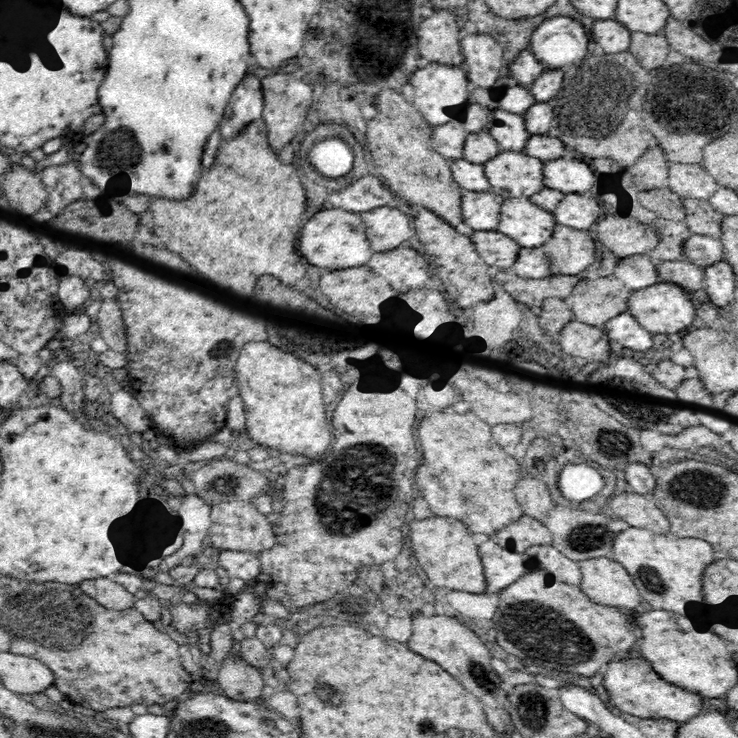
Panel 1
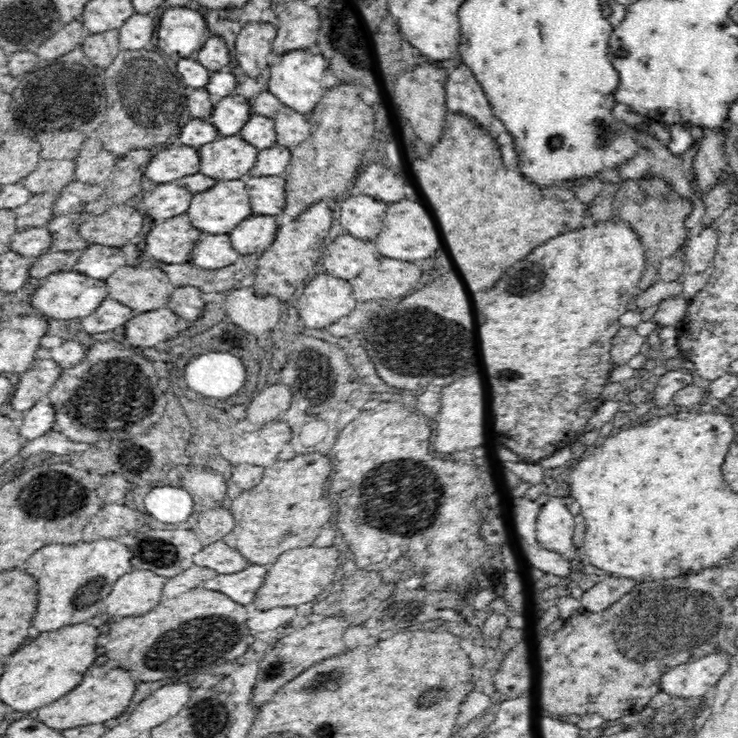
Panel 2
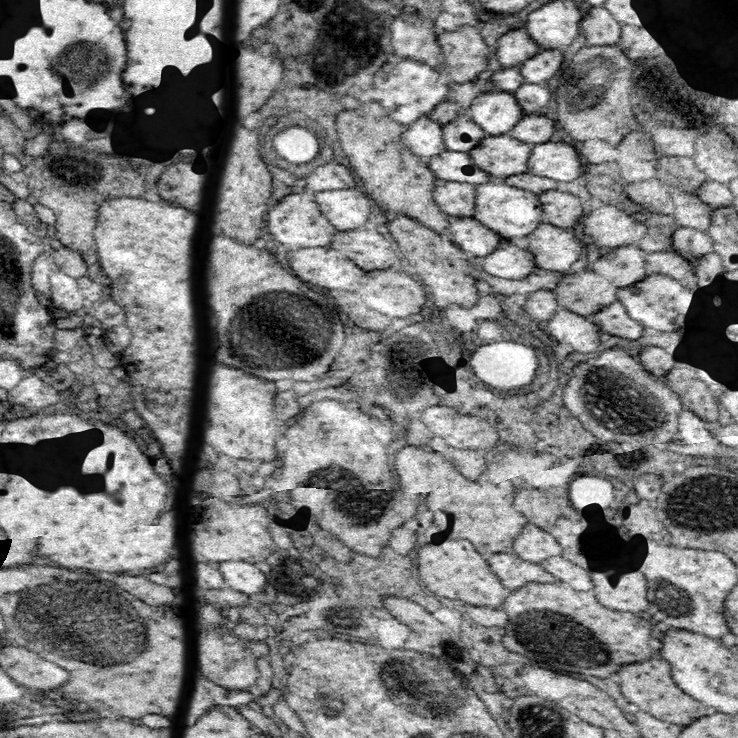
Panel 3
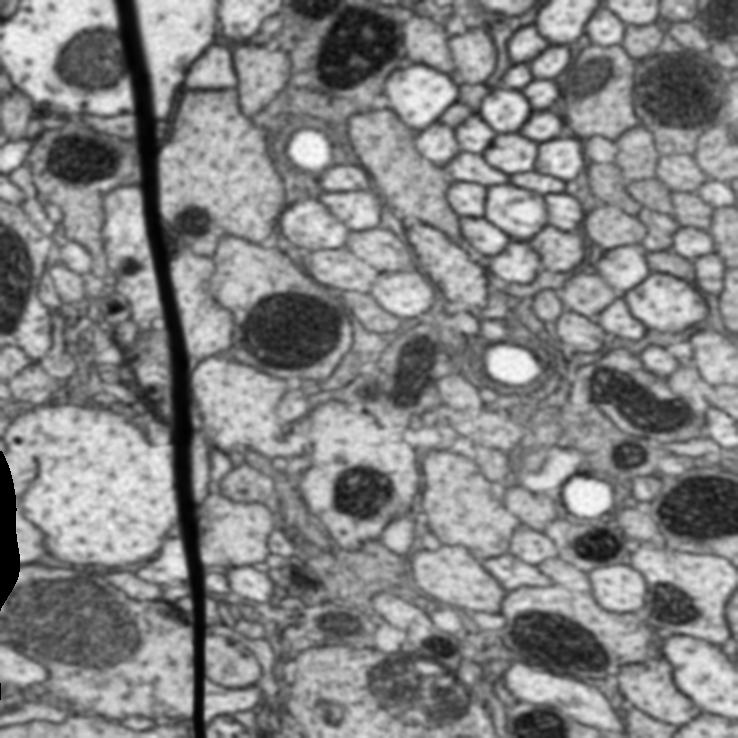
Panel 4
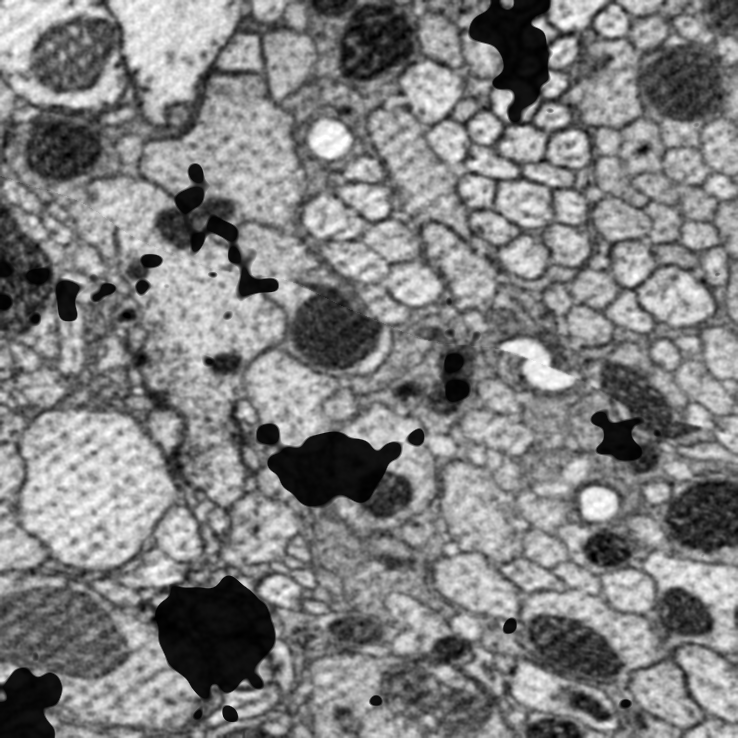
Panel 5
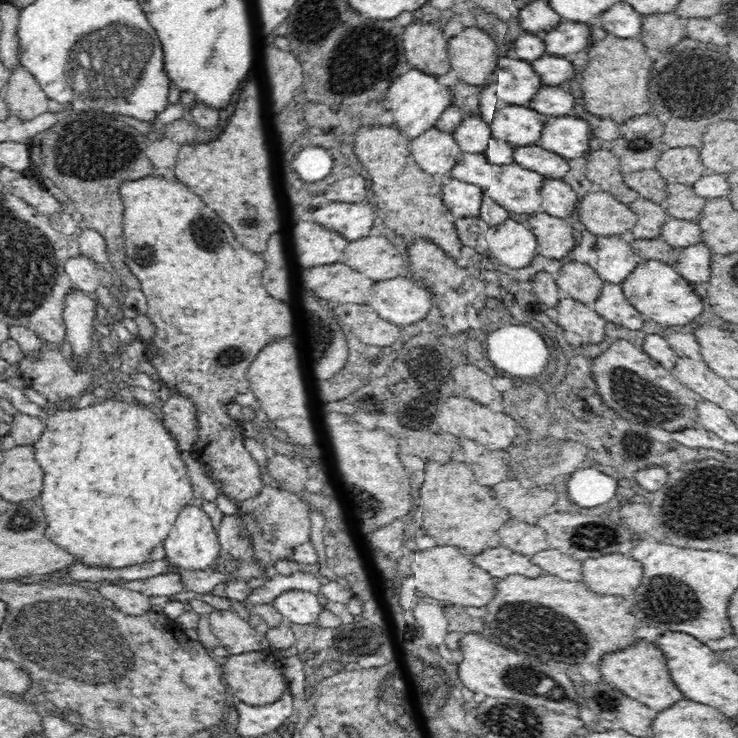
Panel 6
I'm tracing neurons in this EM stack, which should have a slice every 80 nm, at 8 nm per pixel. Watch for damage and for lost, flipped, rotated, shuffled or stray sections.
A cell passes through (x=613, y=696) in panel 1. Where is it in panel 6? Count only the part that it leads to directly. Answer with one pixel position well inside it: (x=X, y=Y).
(x=641, y=670)

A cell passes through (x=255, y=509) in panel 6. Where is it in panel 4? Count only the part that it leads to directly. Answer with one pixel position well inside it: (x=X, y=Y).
(x=232, y=533)

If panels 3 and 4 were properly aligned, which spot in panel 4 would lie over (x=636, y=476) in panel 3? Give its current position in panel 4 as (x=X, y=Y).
(x=632, y=479)

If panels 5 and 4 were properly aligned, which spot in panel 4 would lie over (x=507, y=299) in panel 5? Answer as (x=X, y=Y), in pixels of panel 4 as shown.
(x=499, y=306)

